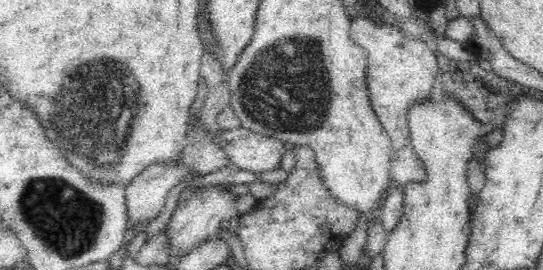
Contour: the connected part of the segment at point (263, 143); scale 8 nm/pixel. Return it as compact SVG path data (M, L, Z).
M241 126L221 131L218 138L230 163L238 169L256 174L280 168L280 160L286 152L284 143L280 140Z

